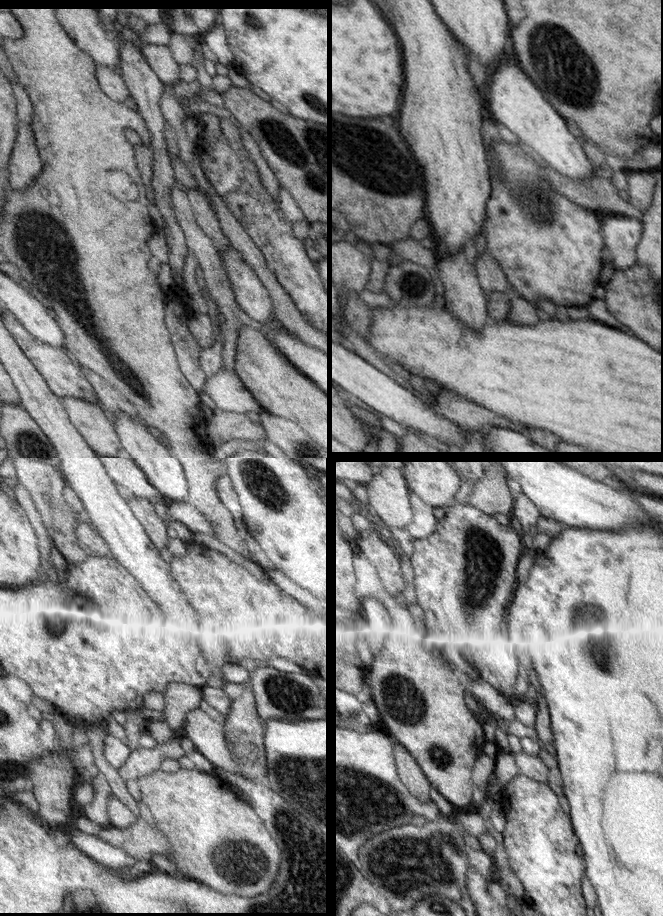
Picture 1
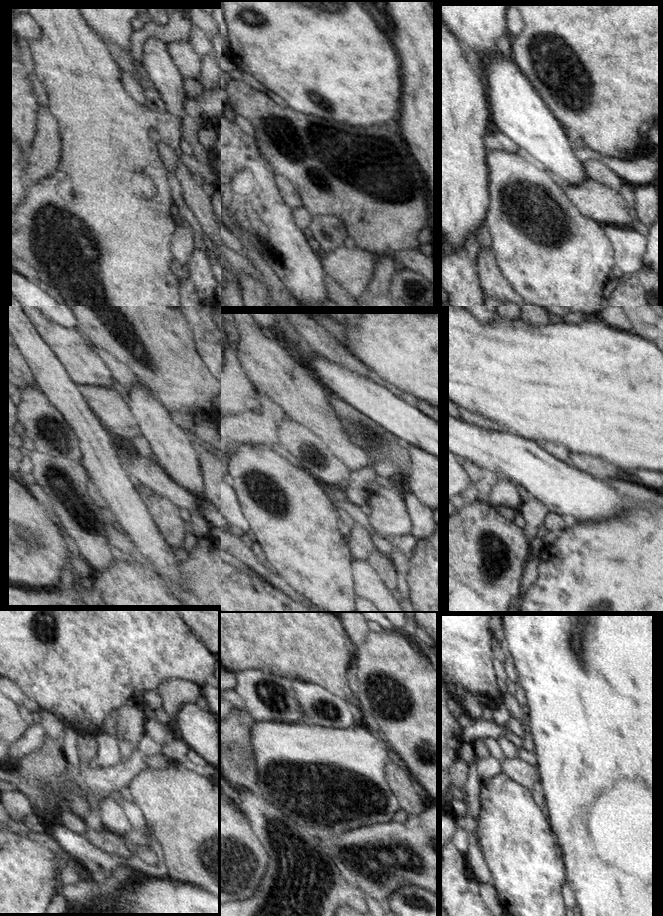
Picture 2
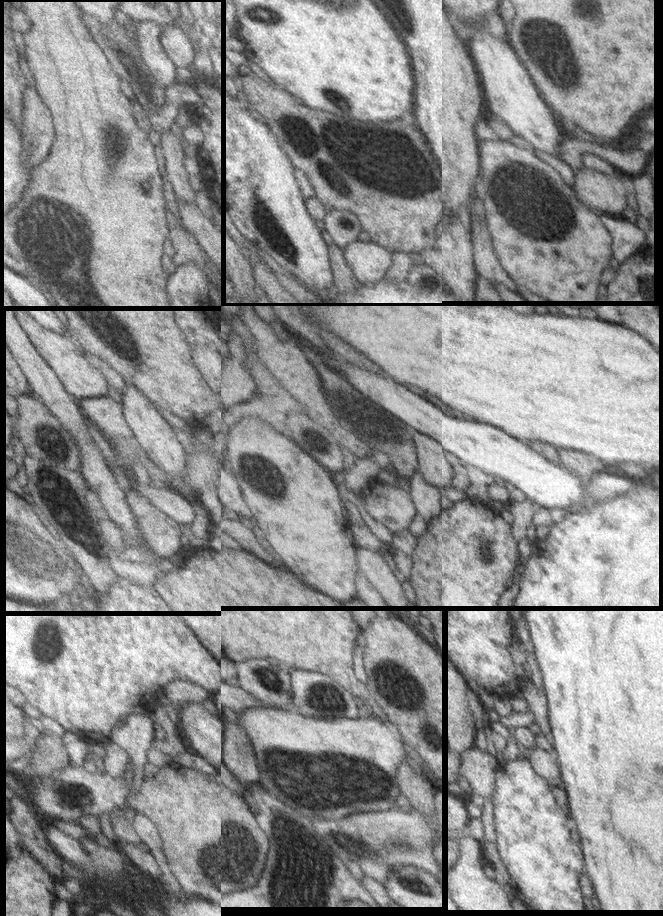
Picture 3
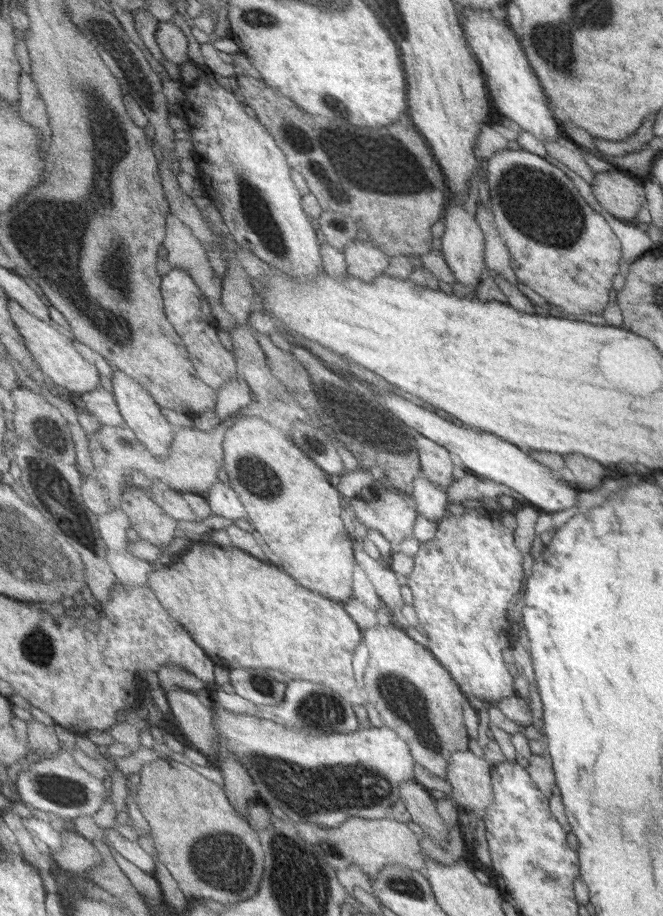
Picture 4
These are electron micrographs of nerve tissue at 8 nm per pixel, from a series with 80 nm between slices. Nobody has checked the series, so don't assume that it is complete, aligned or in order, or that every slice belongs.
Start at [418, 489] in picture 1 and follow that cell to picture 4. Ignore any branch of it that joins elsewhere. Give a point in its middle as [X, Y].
[437, 466]

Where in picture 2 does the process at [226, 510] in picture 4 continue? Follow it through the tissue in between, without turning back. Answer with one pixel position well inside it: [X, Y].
[230, 506]

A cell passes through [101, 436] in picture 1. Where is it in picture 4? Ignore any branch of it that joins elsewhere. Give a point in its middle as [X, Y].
[101, 403]

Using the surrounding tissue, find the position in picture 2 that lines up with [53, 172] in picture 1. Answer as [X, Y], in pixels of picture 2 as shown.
[75, 173]

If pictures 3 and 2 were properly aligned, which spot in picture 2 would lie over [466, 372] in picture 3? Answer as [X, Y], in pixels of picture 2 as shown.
[477, 377]

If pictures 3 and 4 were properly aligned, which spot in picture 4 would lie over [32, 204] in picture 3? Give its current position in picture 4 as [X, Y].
[29, 202]

